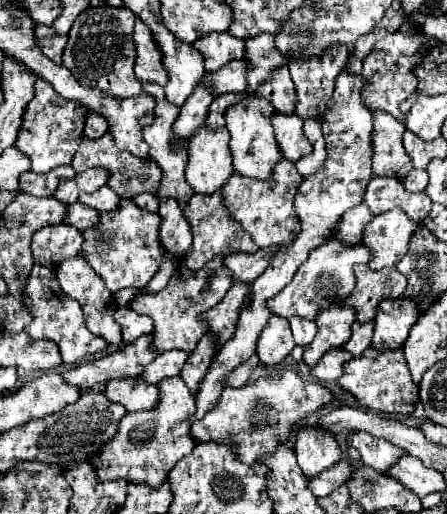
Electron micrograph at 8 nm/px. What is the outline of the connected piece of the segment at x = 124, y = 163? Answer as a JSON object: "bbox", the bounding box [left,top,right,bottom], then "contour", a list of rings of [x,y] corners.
{"bbox":[71,133,161,199],"contour":[[[105,133],[99,139],[83,137],[71,165],[75,167],[77,173],[81,173],[81,171],[85,171],[89,167],[105,167],[111,173],[109,187],[115,189],[115,193],[119,193],[119,197],[123,197],[123,199],[133,199],[135,195],[143,193],[143,191],[149,191],[149,193],[155,193],[155,195],[159,193],[159,177],[161,177],[159,167],[149,157],[141,159],[141,157],[135,157],[135,155],[127,153],[127,151],[117,149],[115,143],[113,143],[111,133]]]}

